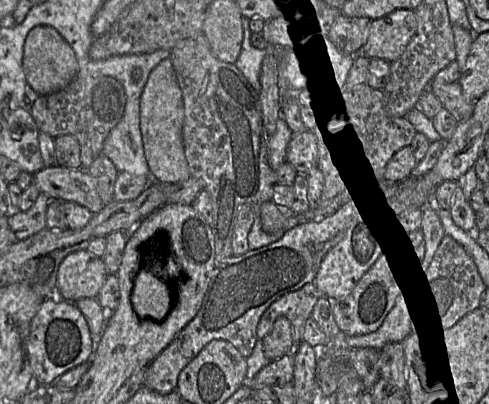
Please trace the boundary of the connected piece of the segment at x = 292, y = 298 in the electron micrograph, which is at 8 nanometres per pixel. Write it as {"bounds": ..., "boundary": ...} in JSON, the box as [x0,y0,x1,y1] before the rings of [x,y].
{"bounds":[257,282,322,348],"boundary":[[[314,282],[282,296],[263,313],[257,327],[258,339],[263,340],[271,331],[275,320],[284,316],[291,322],[292,337],[296,348],[303,342],[305,323],[311,318],[313,308],[321,297],[322,295]]]}

